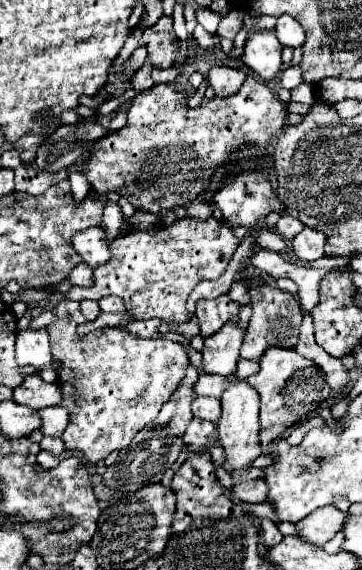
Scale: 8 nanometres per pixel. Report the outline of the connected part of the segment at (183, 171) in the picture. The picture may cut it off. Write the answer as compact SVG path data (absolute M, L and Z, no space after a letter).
M253 75L245 79L237 95L229 95L229 99L203 99L197 109L189 109L185 95L169 85L153 85L151 89L133 97L131 107L127 109L127 125L115 133L107 133L99 143L93 145L83 173L99 195L117 191L127 197L135 209L163 213L173 207L183 207L203 193L207 189L203 181L209 179L211 171L223 165L229 159L229 153L239 149L243 143L257 143L259 147L265 147L269 139L285 125L285 115L287 107L277 101L269 87L259 83Z

